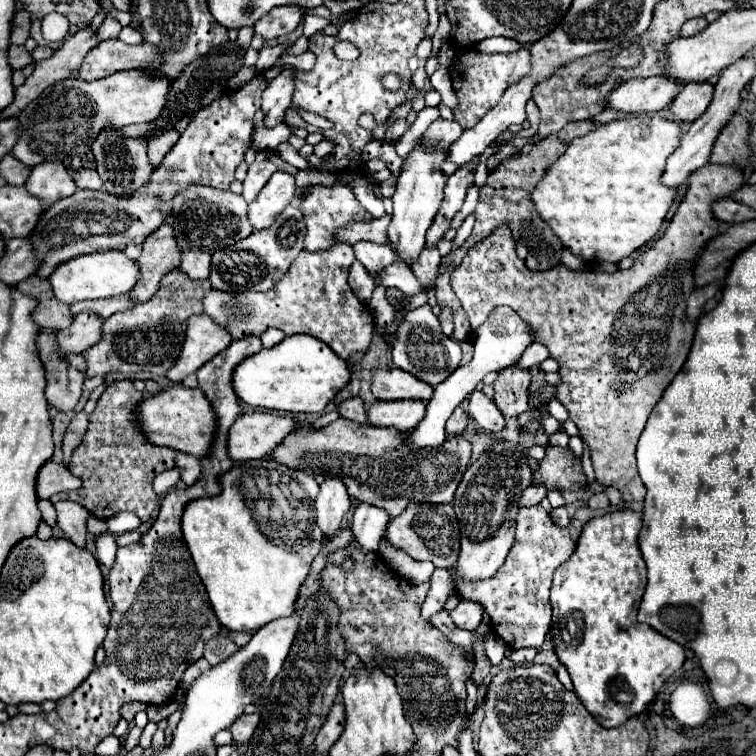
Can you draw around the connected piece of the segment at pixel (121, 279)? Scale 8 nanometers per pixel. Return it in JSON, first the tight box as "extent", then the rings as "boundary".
{"extent":[50,251,138,305],"boundary":[[[108,251],[98,255],[78,255],[60,263],[54,273],[50,275],[50,285],[54,297],[66,305],[86,299],[100,299],[100,297],[116,297],[128,293],[132,285],[138,281],[138,267],[136,261],[124,257],[122,251]]]}

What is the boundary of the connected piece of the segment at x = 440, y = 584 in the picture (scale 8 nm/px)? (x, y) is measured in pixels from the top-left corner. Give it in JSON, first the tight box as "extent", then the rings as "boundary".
{"extent":[422,569,452,621],"boundary":[[[434,569],[430,579],[430,591],[422,603],[422,619],[430,621],[434,615],[438,615],[444,607],[444,601],[448,593],[452,591],[452,583],[448,581],[448,569]]]}

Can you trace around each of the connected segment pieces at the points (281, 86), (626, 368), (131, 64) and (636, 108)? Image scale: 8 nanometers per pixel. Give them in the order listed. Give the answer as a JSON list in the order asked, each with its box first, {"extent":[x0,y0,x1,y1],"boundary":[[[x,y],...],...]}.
[{"extent":[262,65,294,127],"boundary":[[[286,65],[274,77],[262,93],[262,111],[266,113],[266,127],[274,127],[284,121],[284,113],[292,107],[292,93],[294,93],[294,67]]]},{"extent":[452,163,742,501],"boundary":[[[708,163],[690,173],[686,195],[664,235],[646,251],[636,255],[634,265],[626,271],[570,271],[564,265],[556,265],[542,273],[532,273],[516,255],[516,243],[508,225],[496,227],[488,237],[478,241],[478,245],[474,245],[462,263],[452,271],[452,289],[470,319],[472,331],[488,319],[494,307],[508,305],[520,313],[538,337],[538,343],[542,343],[550,351],[550,357],[558,361],[560,383],[556,385],[556,399],[568,409],[582,441],[590,449],[596,481],[616,487],[624,501],[644,501],[646,497],[646,487],[636,469],[636,443],[664,389],[682,369],[692,345],[694,325],[684,321],[686,297],[694,289],[692,267],[706,241],[718,233],[716,219],[712,217],[712,211],[708,211],[708,201],[712,203],[716,197],[728,197],[742,183],[742,171],[736,165]]]},{"extent":[78,39,156,81],"boundary":[[[108,39],[96,45],[78,71],[78,79],[92,81],[96,77],[108,77],[108,73],[140,69],[156,61],[156,49],[152,45],[128,45],[120,39]]]},{"extent":[606,77,680,115],"boundary":[[[664,77],[630,79],[608,93],[606,105],[628,115],[654,113],[666,109],[672,97],[676,97],[676,91],[680,91],[680,85],[676,81],[664,81]]]}]

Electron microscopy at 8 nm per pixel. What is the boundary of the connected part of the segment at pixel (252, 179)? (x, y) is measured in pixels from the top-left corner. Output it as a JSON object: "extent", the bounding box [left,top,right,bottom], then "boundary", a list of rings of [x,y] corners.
{"extent":[242,151,298,203],"boundary":[[[258,151],[256,161],[248,167],[248,175],[244,179],[242,197],[248,203],[252,203],[256,199],[256,195],[260,193],[260,189],[268,183],[268,179],[276,171],[286,171],[290,175],[296,175],[298,173],[298,169],[292,167],[292,165],[288,165],[286,161],[282,161],[276,151]]]}

